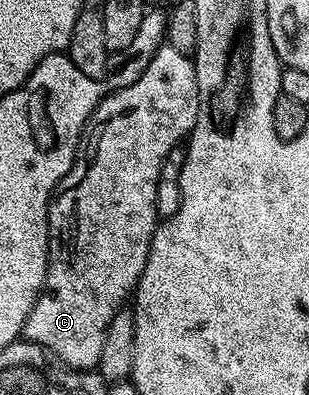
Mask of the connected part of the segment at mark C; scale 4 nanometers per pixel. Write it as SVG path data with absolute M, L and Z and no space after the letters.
M165 43L159 48L157 55L153 55L149 67L145 67L145 71L141 75L141 79L137 79L137 83L129 83L129 87L116 89L104 96L102 103L95 108L95 114L90 120L89 133L92 133L92 137L88 136L82 142L81 155L76 156L75 164L59 180L59 186L51 194L51 202L47 204L47 274L43 280L43 290L33 303L33 311L29 311L29 315L25 319L22 336L26 340L45 347L48 353L54 355L71 369L91 371L98 366L101 359L101 346L105 343L105 331L109 327L109 319L113 319L113 315L117 315L117 311L124 308L126 301L123 300L126 297L128 300L134 294L135 286L139 284L139 277L145 271L145 263L149 255L151 240L155 234L155 227L160 220L157 211L157 183L161 175L161 167L171 148L191 136L191 129L195 125L198 110L199 84L195 74L195 62L188 54L177 51L177 47Z

